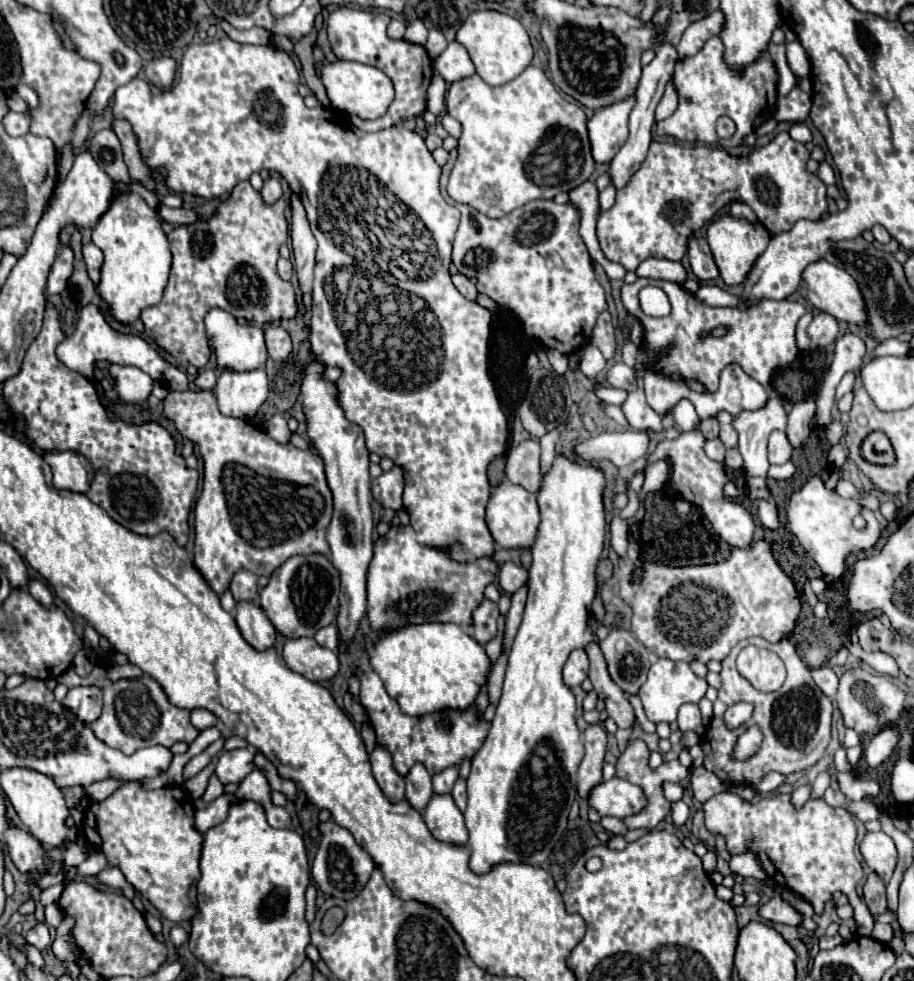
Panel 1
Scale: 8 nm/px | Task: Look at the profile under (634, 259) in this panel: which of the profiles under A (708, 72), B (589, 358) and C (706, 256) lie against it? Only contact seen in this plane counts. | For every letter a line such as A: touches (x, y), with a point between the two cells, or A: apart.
A: touches (695, 143)
B: apart
C: touches (687, 246)

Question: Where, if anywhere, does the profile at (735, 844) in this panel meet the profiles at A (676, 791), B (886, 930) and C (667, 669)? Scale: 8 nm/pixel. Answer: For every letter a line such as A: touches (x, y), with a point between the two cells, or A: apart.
A: apart
B: touches (873, 927)
C: apart

